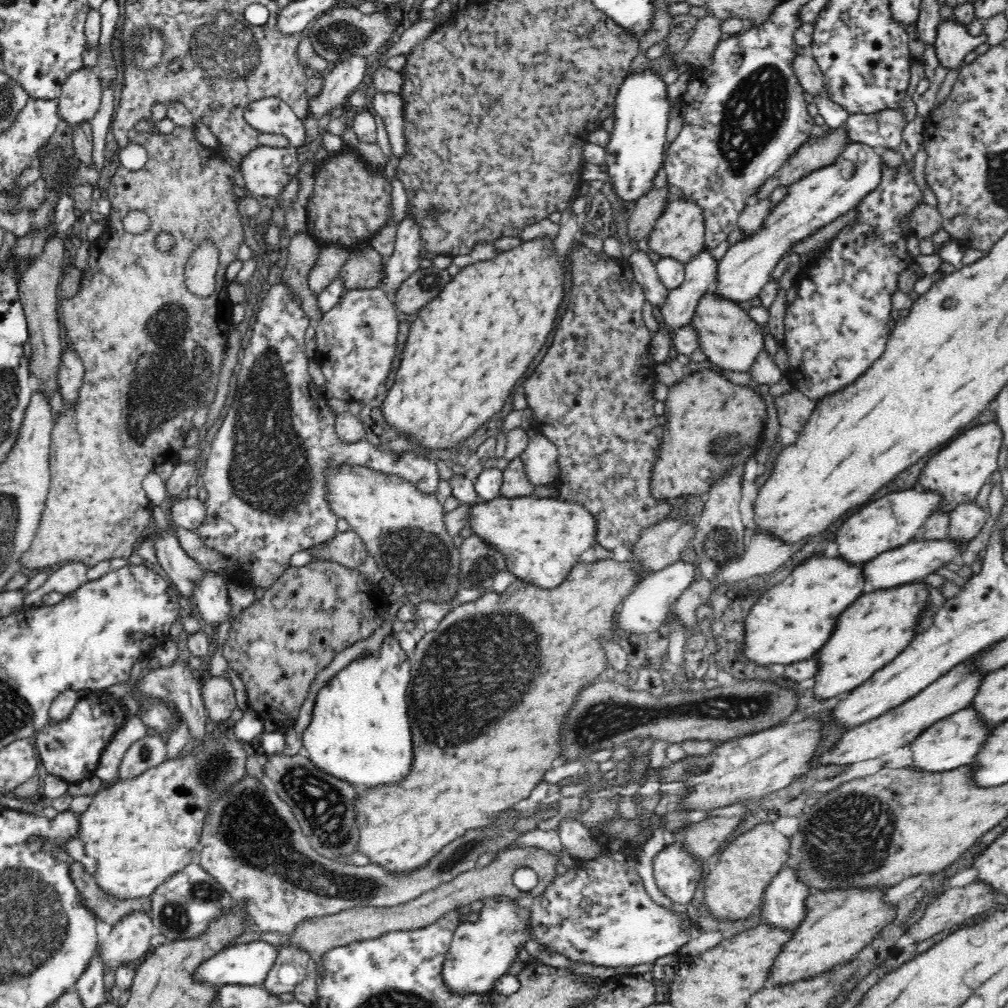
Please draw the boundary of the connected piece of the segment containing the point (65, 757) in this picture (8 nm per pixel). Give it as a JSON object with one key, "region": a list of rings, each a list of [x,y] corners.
{"region":[[[108,691],[90,693],[78,700],[65,720],[50,719],[41,731],[34,734],[39,760],[48,775],[56,776],[68,784],[80,783],[95,776],[105,748],[130,718],[122,699],[114,698]]]}

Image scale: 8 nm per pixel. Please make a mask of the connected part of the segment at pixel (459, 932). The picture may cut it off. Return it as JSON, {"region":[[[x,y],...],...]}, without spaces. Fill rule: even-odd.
{"region":[[[485,898],[477,922],[466,919],[456,928],[450,943],[450,950],[442,966],[442,983],[448,993],[466,996],[482,995],[494,988],[494,982],[504,976],[510,964],[516,960],[516,953],[530,939],[530,912],[525,900],[515,906],[508,898]]]}

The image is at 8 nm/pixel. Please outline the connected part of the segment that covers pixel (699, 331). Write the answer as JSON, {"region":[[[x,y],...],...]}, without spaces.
{"region":[[[713,289],[699,299],[694,316],[688,325],[696,329],[698,348],[706,355],[707,360],[722,369],[748,373],[758,352],[764,348],[762,327],[751,320],[746,311],[736,303],[724,299]]]}

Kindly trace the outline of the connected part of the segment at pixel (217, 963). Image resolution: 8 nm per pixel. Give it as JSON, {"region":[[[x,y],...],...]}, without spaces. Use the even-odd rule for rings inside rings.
{"region":[[[259,940],[226,947],[208,960],[202,961],[202,964],[198,964],[196,970],[192,972],[192,981],[208,985],[244,984],[261,986],[268,970],[272,968],[272,964],[278,956],[279,952],[276,948],[277,946]]]}

